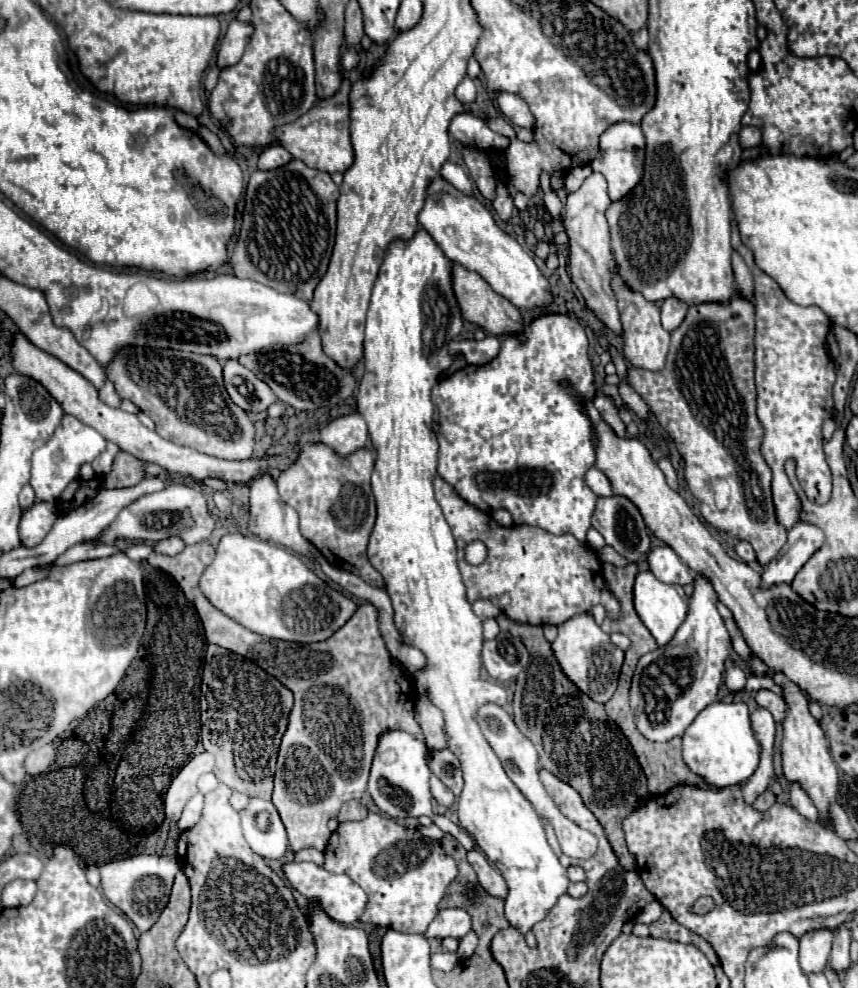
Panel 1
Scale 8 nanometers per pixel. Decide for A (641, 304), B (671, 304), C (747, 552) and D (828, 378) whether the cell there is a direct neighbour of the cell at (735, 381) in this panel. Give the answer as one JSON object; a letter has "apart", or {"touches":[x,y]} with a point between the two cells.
{"A":{"touches":[665,359]},"B":{"touches":[682,320]},"C":{"touches":[750,546]},"D":{"touches":[761,422]}}

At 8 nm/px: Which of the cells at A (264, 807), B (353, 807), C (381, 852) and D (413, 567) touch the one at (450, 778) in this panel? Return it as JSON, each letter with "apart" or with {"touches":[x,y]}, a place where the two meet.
{"A":"apart","B":"apart","C":"apart","D":{"touches":[460,768]}}

